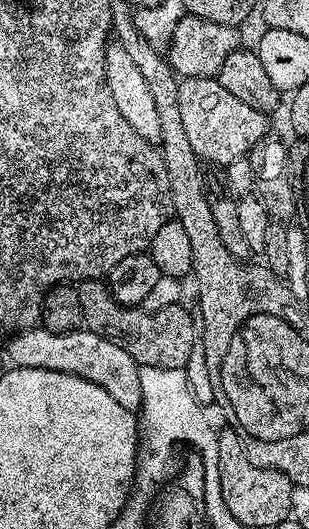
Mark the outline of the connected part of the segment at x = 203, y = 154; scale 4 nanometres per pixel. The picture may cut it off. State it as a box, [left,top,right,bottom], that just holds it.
[179,77,270,167]

